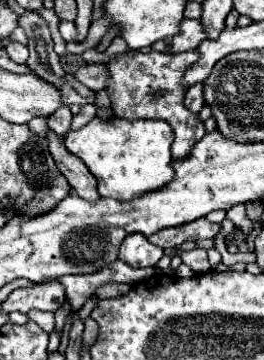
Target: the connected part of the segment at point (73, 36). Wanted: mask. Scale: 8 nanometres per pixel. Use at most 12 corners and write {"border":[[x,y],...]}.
{"border":[[75,22],[59,24],[65,42],[77,42]]}

